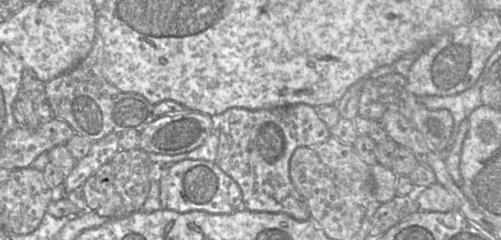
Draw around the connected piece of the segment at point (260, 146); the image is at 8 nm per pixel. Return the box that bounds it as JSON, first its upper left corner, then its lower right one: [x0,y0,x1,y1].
[214,103,330,221]

